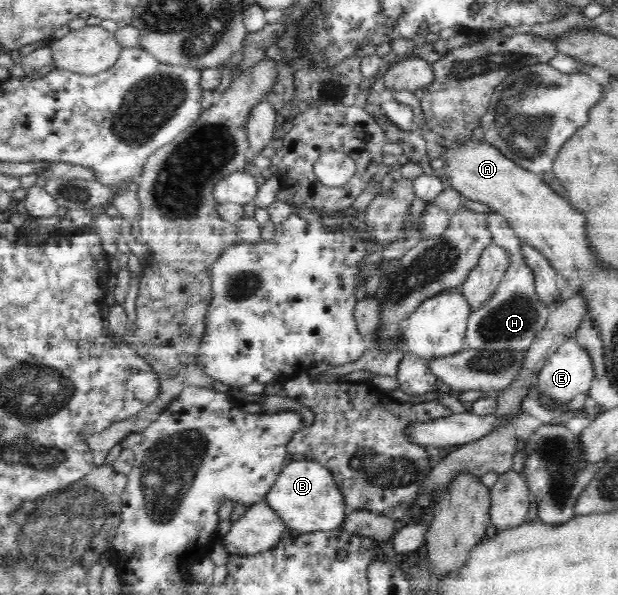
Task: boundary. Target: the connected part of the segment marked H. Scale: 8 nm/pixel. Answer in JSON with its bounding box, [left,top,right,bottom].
[465,210,551,352]

